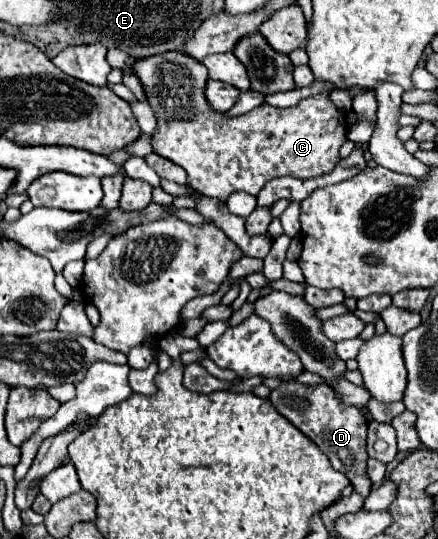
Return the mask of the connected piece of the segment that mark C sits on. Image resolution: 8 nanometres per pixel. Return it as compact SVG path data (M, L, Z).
M181 50L135 60L135 74L141 80L147 102L155 108L157 116L157 128L151 134L153 152L179 164L187 172L187 186L211 198L227 200L227 196L237 190L257 196L259 190L277 176L295 176L305 180L327 174L339 162L339 148L347 142L347 126L341 120L345 114L339 114L327 94L309 96L291 108L261 104L247 114L227 116L225 112L215 112L205 98L205 86L209 80L207 68L199 60L191 60L191 56Z

